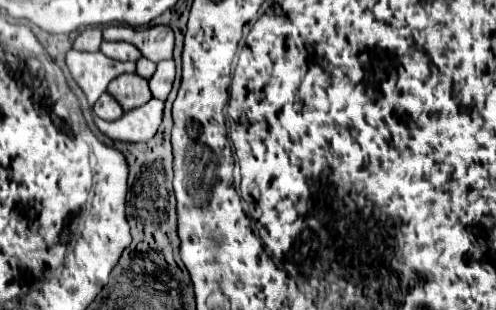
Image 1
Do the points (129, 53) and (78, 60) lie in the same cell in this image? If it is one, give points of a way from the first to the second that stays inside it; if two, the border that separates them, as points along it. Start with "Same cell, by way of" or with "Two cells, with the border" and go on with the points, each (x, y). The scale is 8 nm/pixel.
Two cells, with the border (100, 50), (104, 52), (104, 55), (110, 57), (110, 59), (117, 59), (118, 61), (136, 62)

